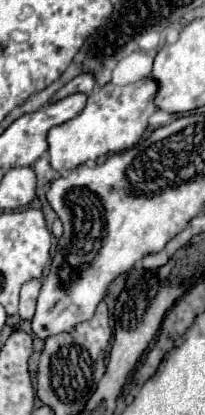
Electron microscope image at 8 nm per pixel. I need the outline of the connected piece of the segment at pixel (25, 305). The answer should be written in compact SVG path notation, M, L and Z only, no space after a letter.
M32 279L32 281L22 285L22 291L20 291L20 309L18 309L22 319L32 319L34 317L36 299L38 299L40 287L42 287L42 279Z

